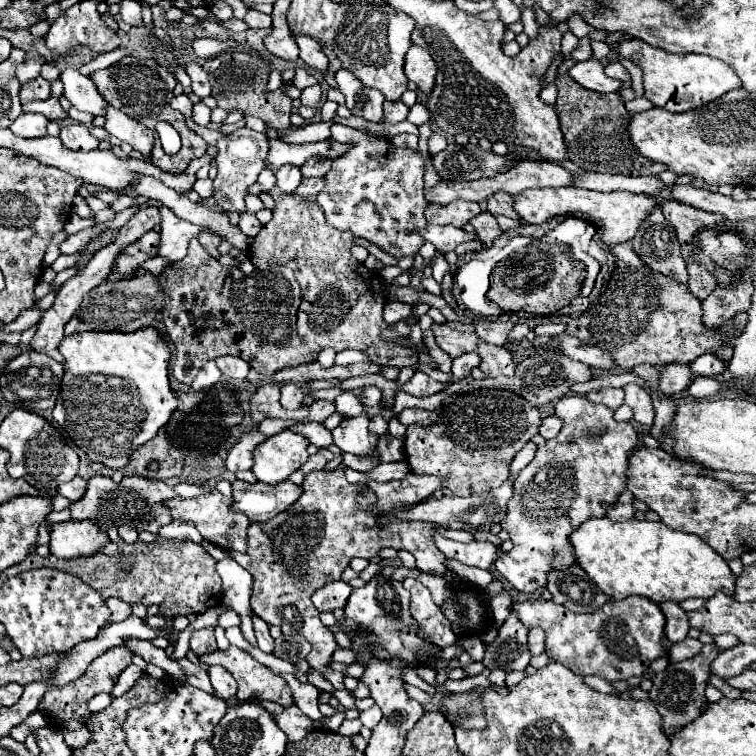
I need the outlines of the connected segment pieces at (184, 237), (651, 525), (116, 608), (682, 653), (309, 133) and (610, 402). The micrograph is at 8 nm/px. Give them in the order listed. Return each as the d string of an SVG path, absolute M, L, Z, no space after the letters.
M159 207L161 211L161 245L159 255L169 257L171 261L179 261L187 253L187 245L191 239L199 237L205 229L201 225L191 225L185 219L179 219L167 207Z
M607 517L587 519L571 535L577 565L605 591L611 599L629 595L649 597L655 603L685 601L689 597L709 599L717 591L733 595L735 577L721 555L701 537L673 531L657 521L627 519L615 523Z
M109 597L107 599L107 607L111 609L111 621L125 621L131 615L131 605L117 599L117 597Z
M685 637L683 641L671 645L671 661L685 661L685 659L691 659L691 657L695 657L695 655L701 651L701 647L703 647L703 643L701 643L699 639Z
M319 121L319 123L309 123L309 125L303 125L299 129L291 129L287 133L281 133L281 141L285 141L288 144L307 144L313 143L313 141L321 141L321 139L329 139L331 133L331 125L335 121Z
M609 387L609 389L599 389L599 391L589 391L587 397L589 397L589 401L593 401L593 403L603 403L603 405L607 405L609 409L615 411L615 409L623 403L623 389L613 389L613 387Z

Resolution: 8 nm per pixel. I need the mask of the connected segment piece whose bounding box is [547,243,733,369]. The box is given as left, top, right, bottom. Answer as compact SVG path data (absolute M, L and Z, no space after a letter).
M631 243L613 245L611 253L615 255L615 269L607 289L599 295L593 307L581 313L581 317L569 319L563 333L549 337L549 349L561 353L557 345L559 339L571 335L587 345L611 353L621 367L629 369L639 363L691 363L703 353L717 355L719 349L729 343L733 335L731 331L703 323L701 299L689 291L689 285L673 281L669 275L651 269L633 251Z

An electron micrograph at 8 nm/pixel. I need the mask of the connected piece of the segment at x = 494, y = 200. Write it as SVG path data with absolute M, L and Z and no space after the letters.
M497 191L489 197L489 213L493 213L493 215L501 213L501 215L517 219L517 213L513 211L513 199L507 191Z

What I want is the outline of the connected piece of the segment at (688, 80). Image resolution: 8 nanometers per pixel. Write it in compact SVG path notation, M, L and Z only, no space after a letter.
M629 39L619 43L619 55L637 63L643 69L643 87L645 99L649 99L655 107L667 109L671 113L685 113L697 107L703 107L733 89L741 89L741 79L735 69L721 59L709 55L671 55L641 39Z

